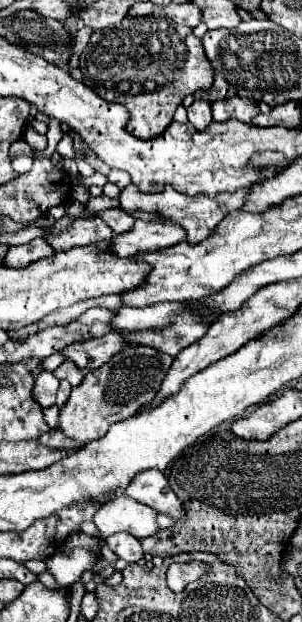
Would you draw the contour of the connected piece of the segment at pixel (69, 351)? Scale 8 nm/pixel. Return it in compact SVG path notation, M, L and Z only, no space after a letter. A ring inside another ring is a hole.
M111 332L101 338L91 338L89 342L75 342L75 346L67 346L63 354L65 358L73 360L79 368L95 370L125 348L133 348L133 342L125 342L123 334Z

